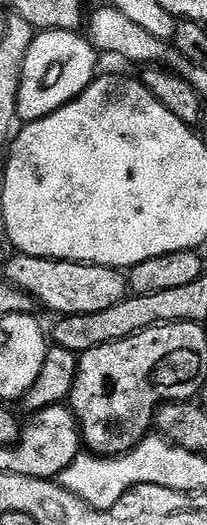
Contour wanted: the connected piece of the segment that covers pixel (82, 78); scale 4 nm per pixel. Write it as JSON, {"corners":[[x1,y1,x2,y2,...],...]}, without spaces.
{"corners":[[44,30,36,34,20,81,17,96,17,116,20,122,29,124,54,113,76,98,95,79,98,52,86,36,74,30]]}

